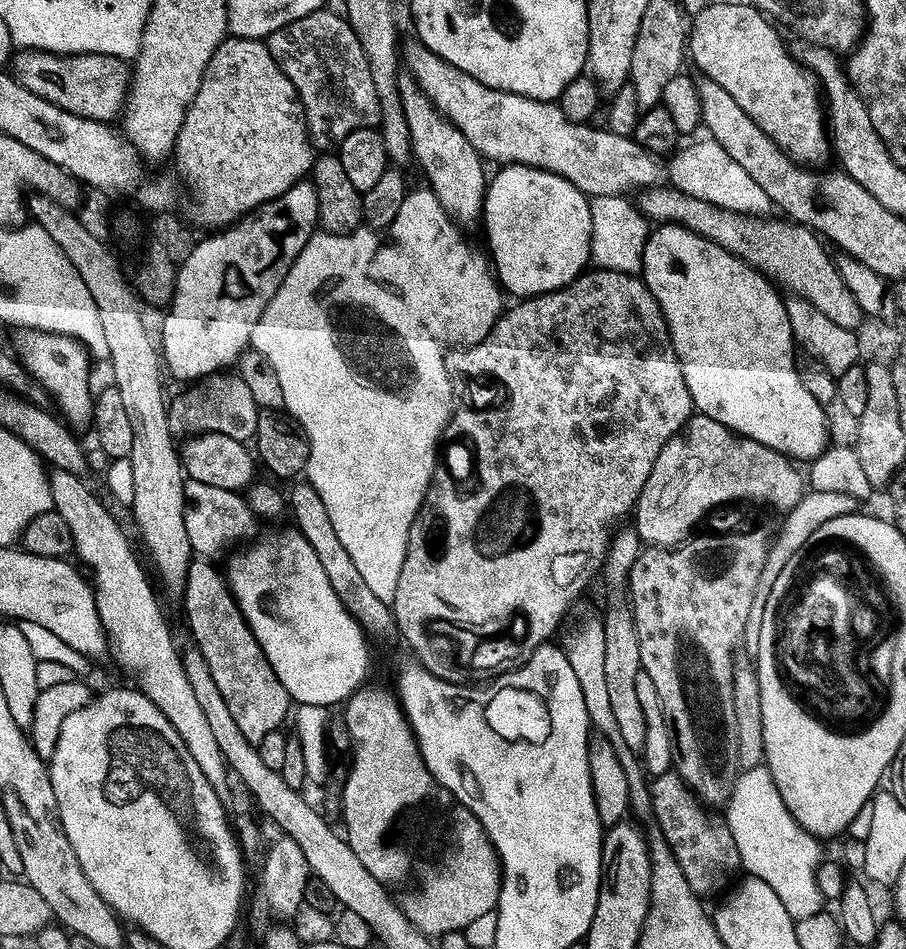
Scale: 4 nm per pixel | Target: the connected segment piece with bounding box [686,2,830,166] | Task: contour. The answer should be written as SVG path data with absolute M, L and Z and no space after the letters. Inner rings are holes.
M751 3L744 4L708 4L696 16L696 21L691 21L690 31L688 33L688 43L686 45L687 55L701 68L703 75L707 79L718 82L718 86L722 86L722 90L726 90L726 94L730 94L730 98L734 98L734 102L738 102L738 106L742 106L742 110L746 110L746 114L750 114L750 118L754 118L754 122L763 132L768 135L777 146L787 154L791 160L805 166L824 166L830 160L830 137L826 131L826 108L822 103L822 92L818 87L818 81L795 55L788 53L788 48L784 45L782 37L776 33L777 27L769 17L765 16L758 8L752 7Z

